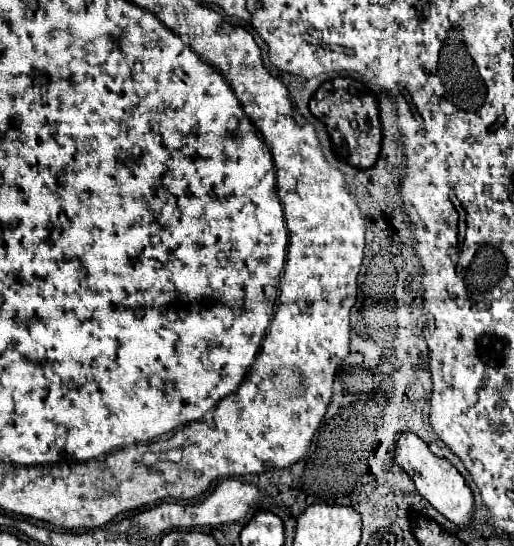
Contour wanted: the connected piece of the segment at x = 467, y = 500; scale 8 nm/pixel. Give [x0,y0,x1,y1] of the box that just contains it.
[393,433,473,527]

